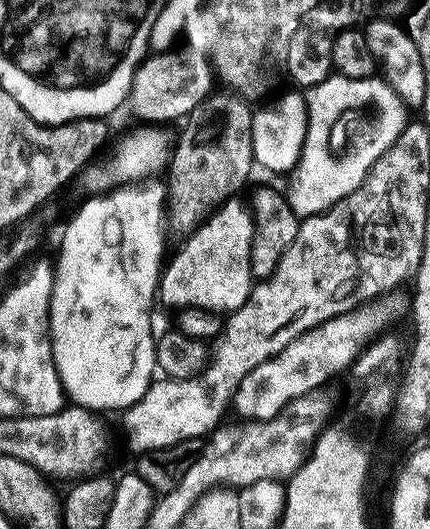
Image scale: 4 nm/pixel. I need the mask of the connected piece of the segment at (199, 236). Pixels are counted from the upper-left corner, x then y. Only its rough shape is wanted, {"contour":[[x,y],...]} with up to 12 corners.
{"contour":[[226,199],[162,268],[168,308],[230,313],[253,286],[254,221]]}

